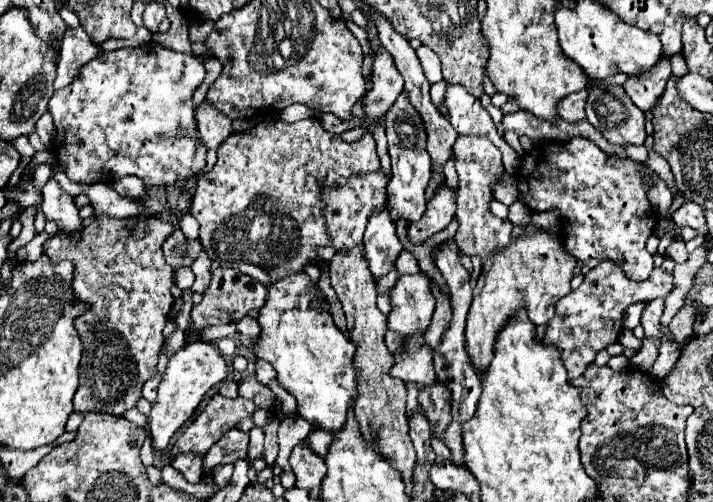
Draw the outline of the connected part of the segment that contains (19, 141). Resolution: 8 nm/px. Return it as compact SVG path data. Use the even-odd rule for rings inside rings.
M18 136L18 138L14 138L10 144L14 144L14 148L16 148L22 156L28 156L28 158L34 156L34 148L30 146L30 142L28 142L26 136Z

